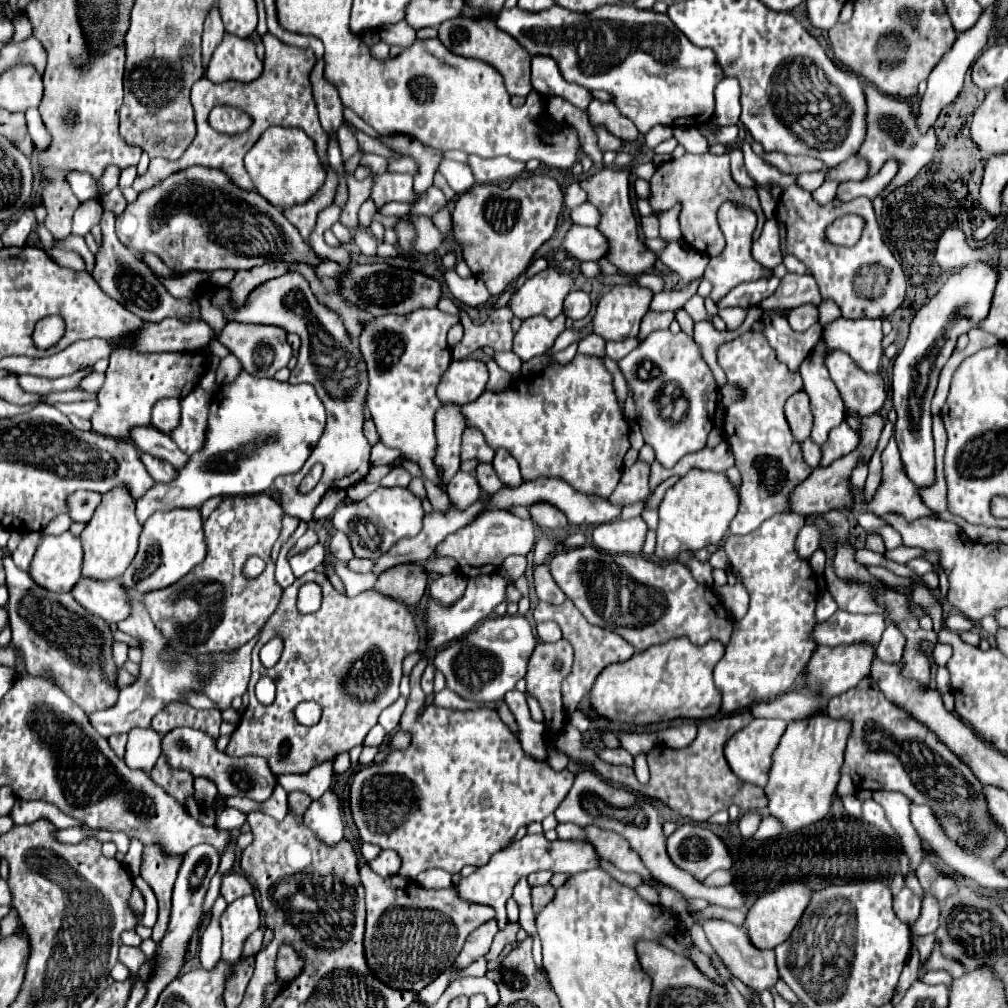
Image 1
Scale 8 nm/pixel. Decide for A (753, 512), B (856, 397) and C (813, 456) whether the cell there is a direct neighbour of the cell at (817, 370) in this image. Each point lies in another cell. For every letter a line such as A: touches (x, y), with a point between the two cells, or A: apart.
A: touches (802, 380)
B: touches (833, 381)
C: touches (815, 442)

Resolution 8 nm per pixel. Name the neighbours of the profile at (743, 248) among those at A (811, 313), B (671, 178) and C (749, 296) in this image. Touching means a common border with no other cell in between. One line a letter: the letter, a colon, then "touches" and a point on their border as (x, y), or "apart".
A: apart
B: touches (721, 228)
C: touches (742, 283)

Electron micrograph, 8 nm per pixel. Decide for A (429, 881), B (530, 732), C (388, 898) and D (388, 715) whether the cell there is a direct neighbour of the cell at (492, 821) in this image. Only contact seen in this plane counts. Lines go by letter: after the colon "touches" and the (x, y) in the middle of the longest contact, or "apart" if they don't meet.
A: touches (434, 868)
B: touches (529, 753)
C: touches (406, 877)
D: touches (402, 713)

